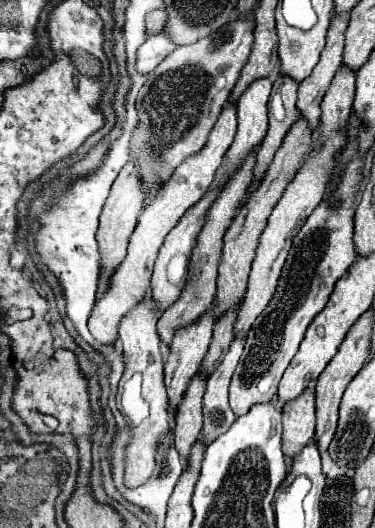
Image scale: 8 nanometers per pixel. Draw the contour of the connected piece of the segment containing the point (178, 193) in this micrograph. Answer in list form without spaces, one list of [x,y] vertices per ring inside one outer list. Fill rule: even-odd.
[[[226,103],[222,113],[218,115],[216,125],[212,127],[212,131],[208,133],[206,145],[190,155],[188,159],[184,159],[176,171],[172,173],[172,177],[160,185],[158,193],[154,195],[154,199],[150,199],[150,203],[146,203],[136,229],[130,235],[128,241],[128,253],[124,257],[124,261],[116,267],[116,271],[110,277],[110,283],[106,285],[106,289],[100,293],[100,297],[96,299],[94,305],[94,313],[88,319],[88,327],[90,333],[100,341],[100,343],[114,343],[118,339],[118,323],[122,319],[122,315],[126,311],[130,311],[130,307],[134,307],[150,289],[150,275],[152,275],[152,267],[158,255],[158,249],[164,243],[164,237],[168,235],[168,231],[180,221],[180,217],[200,201],[200,197],[208,191],[208,187],[212,185],[216,171],[222,163],[222,157],[226,153],[226,149],[230,147],[234,135],[236,135],[236,103]]]

